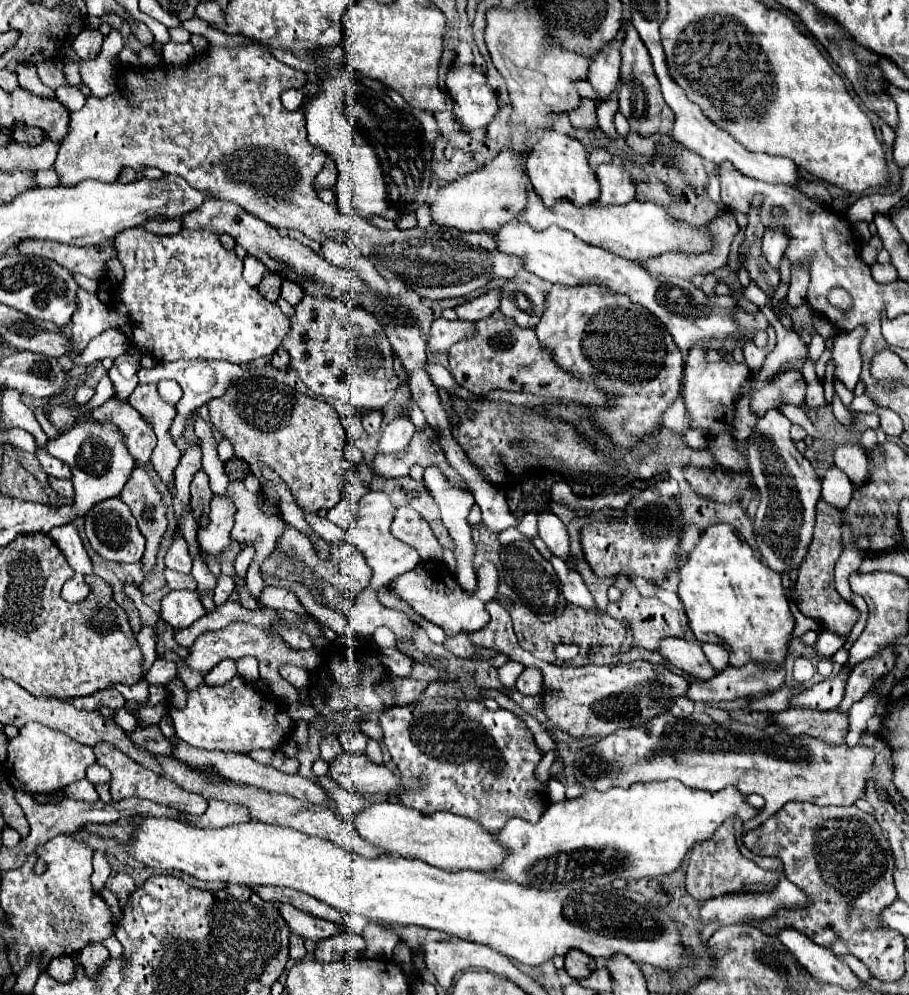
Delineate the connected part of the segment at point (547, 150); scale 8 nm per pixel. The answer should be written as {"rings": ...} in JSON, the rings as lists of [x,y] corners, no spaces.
{"rings":[[[544,129],[542,137],[532,145],[526,157],[526,171],[534,185],[534,191],[542,197],[546,205],[552,205],[558,197],[568,197],[576,205],[588,205],[598,199],[596,173],[588,167],[588,155],[576,137],[562,135],[554,129]]]}

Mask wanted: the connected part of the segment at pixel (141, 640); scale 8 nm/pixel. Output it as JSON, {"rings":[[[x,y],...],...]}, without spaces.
{"rings":[[[144,625],[140,629],[140,633],[136,635],[138,639],[138,645],[142,649],[142,657],[144,657],[144,663],[142,663],[142,679],[146,677],[148,669],[152,667],[154,659],[156,659],[156,641],[154,641],[154,627],[148,627]]]}

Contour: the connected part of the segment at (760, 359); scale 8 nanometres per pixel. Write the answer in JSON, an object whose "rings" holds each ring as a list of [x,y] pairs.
{"rings":[[[750,341],[750,345],[744,345],[744,359],[746,359],[750,371],[758,371],[762,367],[766,355],[768,355],[768,351],[766,349],[758,349],[754,345],[754,341]]]}

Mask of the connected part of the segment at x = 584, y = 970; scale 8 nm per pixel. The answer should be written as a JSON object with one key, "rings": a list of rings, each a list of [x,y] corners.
{"rings":[[[572,949],[570,953],[566,953],[566,965],[564,967],[566,967],[570,977],[582,979],[594,971],[596,961],[588,953],[580,953],[580,949]]]}

